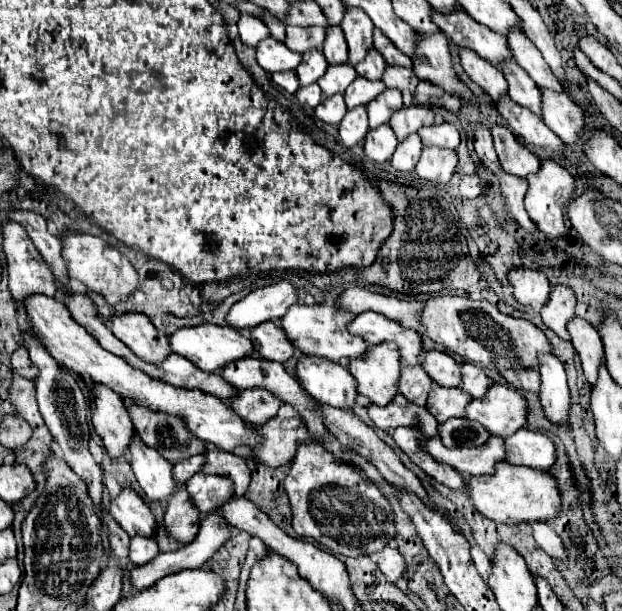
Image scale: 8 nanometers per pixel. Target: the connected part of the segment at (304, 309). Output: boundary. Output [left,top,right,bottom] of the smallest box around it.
[280,303,368,361]

